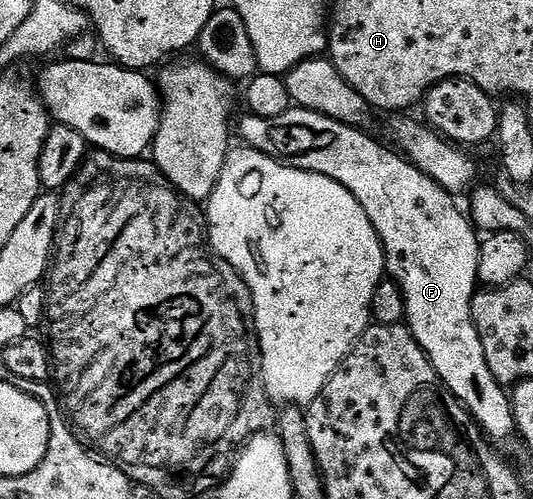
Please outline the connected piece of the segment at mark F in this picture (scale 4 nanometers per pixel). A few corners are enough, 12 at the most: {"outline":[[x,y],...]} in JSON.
{"outline":[[245,115],[251,150],[360,200],[405,325],[491,443],[511,395],[472,324],[480,234],[365,129]]}

